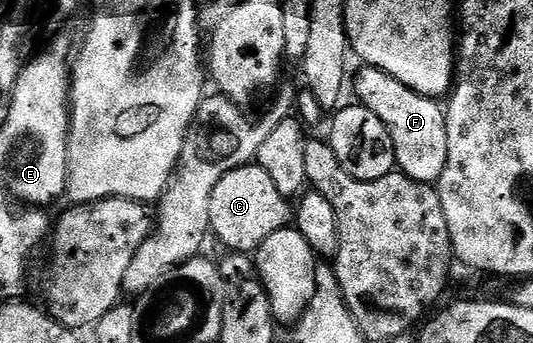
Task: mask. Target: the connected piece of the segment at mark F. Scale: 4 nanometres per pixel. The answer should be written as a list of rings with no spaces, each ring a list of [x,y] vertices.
[[[364,65],[363,71],[353,78],[353,94],[369,112],[373,112],[389,128],[395,144],[395,165],[405,177],[430,184],[438,183],[449,156],[447,115],[444,107],[434,98],[418,94],[413,88],[401,84],[389,72],[375,66]]]

